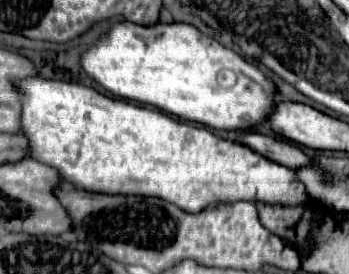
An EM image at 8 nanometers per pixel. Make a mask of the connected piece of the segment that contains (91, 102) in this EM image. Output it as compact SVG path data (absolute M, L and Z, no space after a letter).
M29 77L17 83L23 101L23 133L29 137L29 155L45 165L61 171L63 179L73 187L101 193L159 197L183 211L199 213L203 209L235 203L261 201L267 205L303 205L309 199L307 189L295 177L295 171L273 163L271 159L229 139L213 135L207 127L179 123L173 117L129 101L117 101L97 93L91 87L43 77Z

